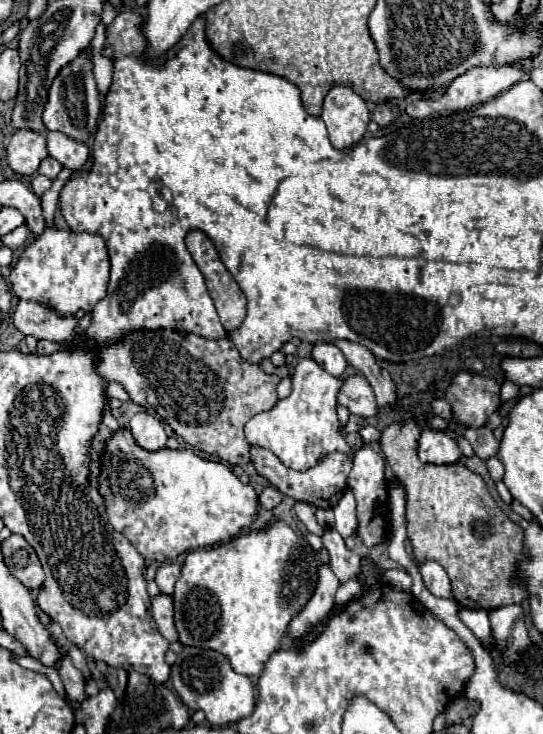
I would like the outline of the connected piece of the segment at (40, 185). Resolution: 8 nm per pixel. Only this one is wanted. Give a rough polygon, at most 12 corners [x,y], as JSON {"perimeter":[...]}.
{"perimeter":[[35,174],[31,186],[37,196],[51,188],[51,178]]}

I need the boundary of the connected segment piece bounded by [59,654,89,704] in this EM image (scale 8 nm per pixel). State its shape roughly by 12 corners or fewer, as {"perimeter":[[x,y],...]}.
{"perimeter":[[67,654],[59,662],[59,676],[67,696],[81,704],[85,680]]}

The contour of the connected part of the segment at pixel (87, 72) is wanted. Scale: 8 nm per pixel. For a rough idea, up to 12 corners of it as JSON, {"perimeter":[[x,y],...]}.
{"perimeter":[[89,58],[49,90],[47,130],[89,142],[101,112]]}

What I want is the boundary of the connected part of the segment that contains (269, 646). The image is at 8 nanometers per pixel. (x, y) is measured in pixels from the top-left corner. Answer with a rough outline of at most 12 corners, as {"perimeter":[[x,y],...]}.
{"perimeter":[[283,520],[187,554],[179,642],[259,676],[315,592]]}

